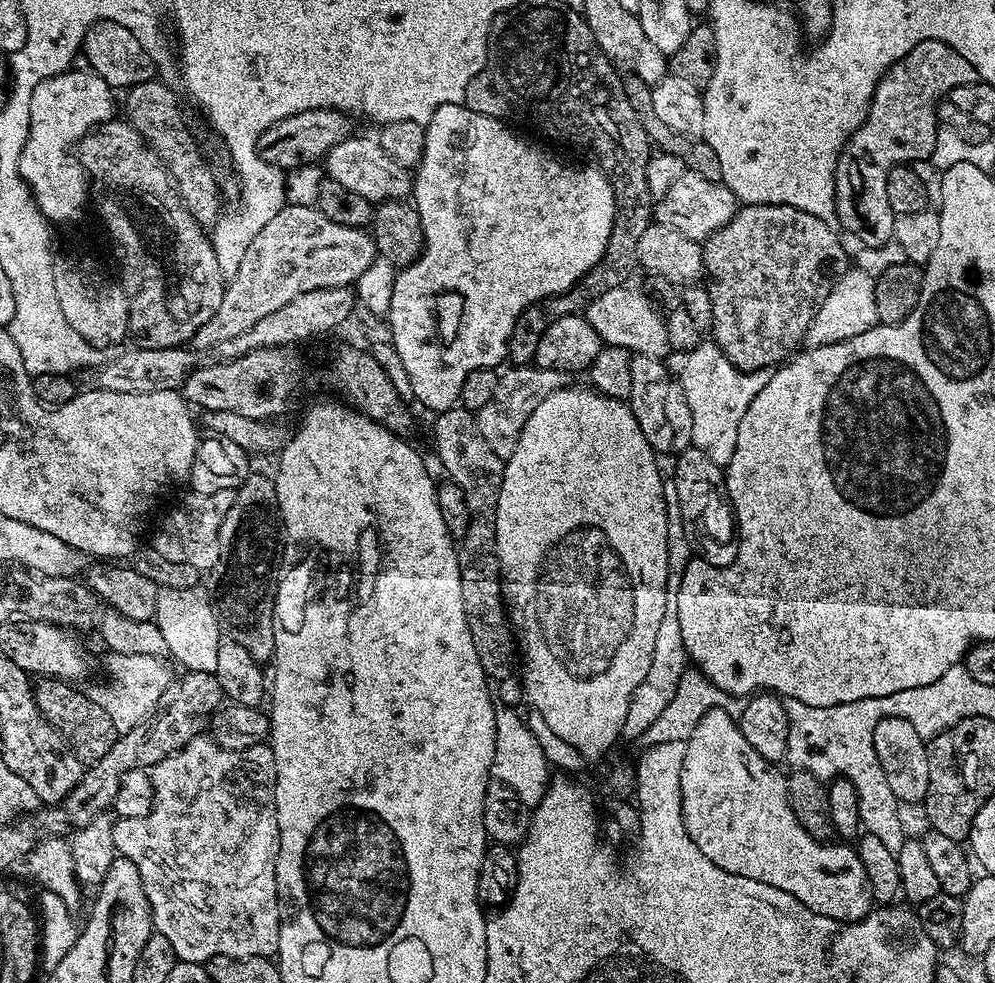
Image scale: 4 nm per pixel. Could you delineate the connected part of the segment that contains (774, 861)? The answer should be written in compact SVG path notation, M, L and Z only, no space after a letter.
M711 708L702 718L702 722L698 722L698 726L694 726L694 734L686 741L686 758L682 758L680 797L682 798L684 825L690 834L690 838L696 843L698 850L702 850L702 854L706 854L706 858L710 858L710 862L714 862L714 866L722 866L722 870L726 870L730 874L742 874L742 878L754 878L758 882L766 882L770 886L778 886L778 890L786 890L790 894L794 894L794 898L798 898L798 902L802 902L802 906L814 910L814 914L822 914L826 918L834 918L835 920L843 920L845 922L863 920L872 911L874 901L872 891L868 888L866 870L860 861L859 851L844 842L811 840L806 834L806 830L802 830L794 810L790 810L788 781L785 773L783 771L780 773L776 768L779 767L773 761L762 758L762 754L758 754L758 750L754 750L754 746L750 746L750 742L746 742L746 738L742 738L742 730L733 716L726 714L726 710L721 708Z

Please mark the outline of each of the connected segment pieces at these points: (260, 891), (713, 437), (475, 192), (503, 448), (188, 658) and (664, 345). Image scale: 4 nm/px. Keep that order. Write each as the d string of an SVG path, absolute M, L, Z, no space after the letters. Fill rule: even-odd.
M201 734L195 736L185 748L178 750L178 754L174 754L170 758L162 758L162 762L158 762L151 768L150 775L154 790L152 808L145 816L129 820L117 819L113 823L112 829L114 830L114 846L117 853L126 857L130 862L134 862L134 866L138 866L140 881L146 890L146 898L152 911L153 929L162 933L169 940L170 946L174 946L177 961L185 964L207 965L208 961L216 956L229 956L239 960L251 956L275 957L278 950L278 930L280 929L280 899L276 893L276 859L280 849L280 831L278 830L278 814L274 798L276 763L271 747L267 743L263 743L250 750L235 752L218 746L215 739ZM168 854L178 854L178 858L184 860L184 876L178 874L178 870L170 868Z
M701 342L696 349L683 357L678 383L686 394L686 403L690 406L690 415L694 422L692 447L702 450L710 462L727 466L734 458L734 446L738 446L738 426L742 423L742 414L746 406L758 398L758 390L770 382L772 372L767 368L743 372L714 342Z
M464 103L438 106L428 120L424 129L424 153L420 163L414 169L411 199L420 225L424 231L422 251L412 264L399 269L394 278L394 294L390 294L390 310L386 323L392 333L392 345L398 350L398 358L402 358L402 366L406 370L408 388L416 395L416 400L432 414L445 412L448 408L457 407L462 390L462 382L474 374L474 370L483 368L499 369L508 360L508 339L514 330L514 322L539 300L547 300L549 296L563 296L571 292L579 284L580 279L597 264L606 250L606 242L610 242L610 230L614 226L616 199L612 184L607 175L599 167L575 168L572 164L563 164L556 156L543 152L536 144L523 140L511 132L505 121L495 120L481 112L470 110Z
M508 366L498 375L498 386L494 390L494 398L486 402L476 411L478 430L482 438L486 438L486 446L498 454L498 458L507 462L510 454L514 454L514 446L522 434L524 424L534 414L534 410L550 394L569 383L569 373L538 368L535 366ZM505 371L505 372L504 372Z
M200 586L190 589L161 587L154 622L158 630L162 630L162 638L166 638L167 653L181 664L181 669L215 673L222 629L220 620L216 617L216 610L212 606L211 595L202 589Z
M632 287L606 290L606 294L594 298L591 304L583 309L582 315L590 322L590 326L594 326L594 330L598 330L605 345L625 348L638 356L664 360L670 349L661 309L657 308L639 287Z

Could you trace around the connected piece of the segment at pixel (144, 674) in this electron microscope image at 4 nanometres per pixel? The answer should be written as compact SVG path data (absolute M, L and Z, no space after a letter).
M108 652L105 655L104 672L108 675L108 685L91 693L94 702L114 718L117 733L129 732L135 724L139 724L156 707L158 698L162 698L162 690L172 681L174 672L163 663L159 656L150 654L118 654Z

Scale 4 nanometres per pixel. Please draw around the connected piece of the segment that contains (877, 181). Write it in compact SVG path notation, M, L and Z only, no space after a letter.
M927 40L926 42L918 42L918 46L914 46L914 50L910 50L910 54L906 54L898 62L894 62L894 66L890 66L884 72L884 76L878 82L878 86L872 95L872 102L868 106L866 118L861 122L860 129L849 138L848 143L844 145L844 149L840 152L840 157L836 163L836 218L839 227L849 232L852 236L860 239L859 243L863 246L882 246L888 240L892 239L892 231L894 230L894 222L896 221L896 213L890 210L890 202L886 198L886 178L890 174L890 170L895 164L908 164L916 162L912 160L927 161L931 157L932 151L936 148L936 133L938 131L937 107L941 101L947 97L950 90L954 90L954 86L962 86L969 84L975 80L979 80L978 70L966 58L962 58L962 54L958 54L958 50L954 50L950 46L946 46L937 40Z

